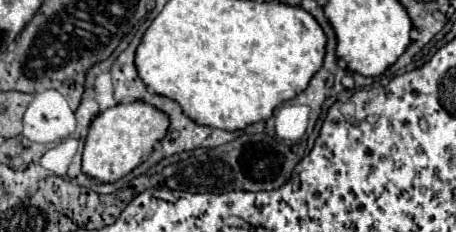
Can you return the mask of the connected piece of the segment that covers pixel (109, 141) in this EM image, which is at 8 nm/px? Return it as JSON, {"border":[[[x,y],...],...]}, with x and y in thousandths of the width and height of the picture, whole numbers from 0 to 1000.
{"border":[[[316,435],[263,444],[254,461],[224,478],[197,539],[184,625],[180,737],[228,789],[259,780],[263,763],[281,754],[294,720],[303,720],[329,677],[333,634],[360,599],[368,547],[373,547],[373,504]]]}

